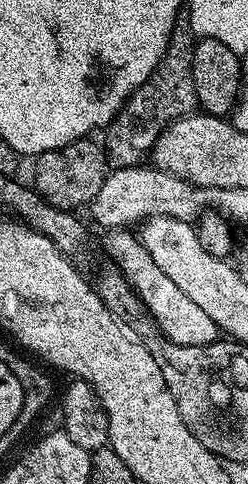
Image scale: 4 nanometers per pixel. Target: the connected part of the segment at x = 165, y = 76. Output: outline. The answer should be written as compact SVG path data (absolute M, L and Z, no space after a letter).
M179 21L173 26L169 47L151 77L134 93L104 132L103 147L114 168L136 167L146 162L157 138L177 119L194 114L199 104L195 97L195 77L191 77L195 36L188 22Z

